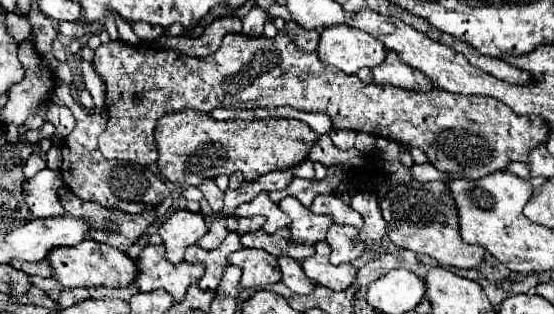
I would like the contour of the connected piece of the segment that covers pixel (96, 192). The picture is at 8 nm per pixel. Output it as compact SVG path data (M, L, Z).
M59 63L57 77L61 79L61 85L53 93L53 103L67 105L77 119L75 129L65 137L65 143L61 147L63 149L61 175L63 175L65 185L69 187L69 191L75 193L83 201L95 201L103 207L121 209L121 211L127 211L127 213L143 213L147 207L155 207L163 199L167 199L171 191L151 167L143 167L143 165L135 165L135 163L127 163L127 161L103 159L103 153L97 147L97 137L105 131L107 121L99 113L83 109L71 97L69 83L73 79L73 73L71 73L67 63Z

